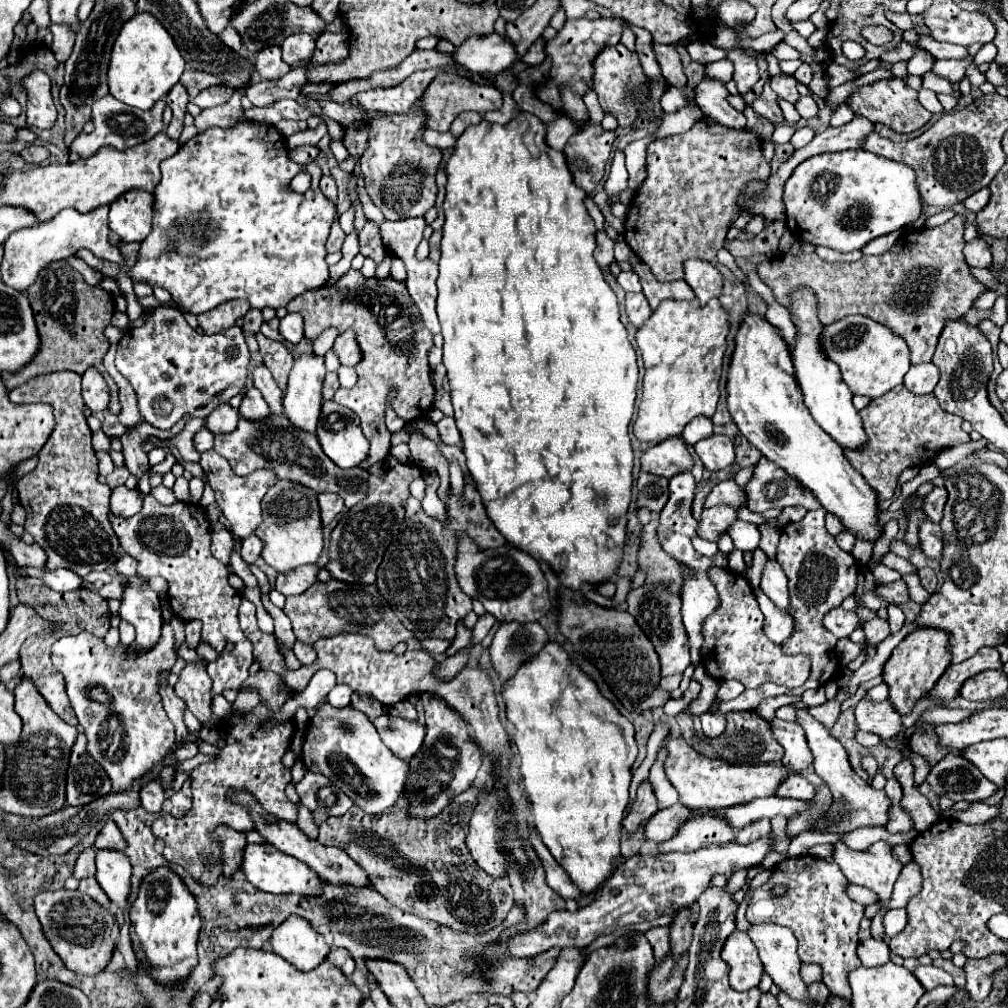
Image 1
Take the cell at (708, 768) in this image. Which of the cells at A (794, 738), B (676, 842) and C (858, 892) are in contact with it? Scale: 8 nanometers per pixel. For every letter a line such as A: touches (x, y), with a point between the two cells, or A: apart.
A: touches (785, 766)
B: touches (702, 809)
C: apart

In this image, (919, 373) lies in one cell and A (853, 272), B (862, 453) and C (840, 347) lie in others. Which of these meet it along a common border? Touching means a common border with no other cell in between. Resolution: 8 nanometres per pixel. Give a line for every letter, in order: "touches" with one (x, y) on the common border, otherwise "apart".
A: touches (920, 362)
B: touches (914, 392)
C: touches (905, 373)

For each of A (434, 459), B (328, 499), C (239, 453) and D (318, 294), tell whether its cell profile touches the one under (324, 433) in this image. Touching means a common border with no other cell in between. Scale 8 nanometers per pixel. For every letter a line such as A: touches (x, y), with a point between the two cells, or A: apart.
A: apart
B: apart
C: touches (330, 458)
D: touches (360, 427)

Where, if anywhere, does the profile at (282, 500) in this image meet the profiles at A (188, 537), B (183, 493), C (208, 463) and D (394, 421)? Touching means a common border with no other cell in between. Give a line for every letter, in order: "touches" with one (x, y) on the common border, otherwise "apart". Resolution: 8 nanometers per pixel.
A: apart
B: apart
C: touches (261, 507)
D: apart

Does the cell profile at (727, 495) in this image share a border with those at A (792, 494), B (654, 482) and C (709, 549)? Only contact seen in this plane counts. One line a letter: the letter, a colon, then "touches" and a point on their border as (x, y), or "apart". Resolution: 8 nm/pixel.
A: touches (747, 495)
B: apart
C: apart

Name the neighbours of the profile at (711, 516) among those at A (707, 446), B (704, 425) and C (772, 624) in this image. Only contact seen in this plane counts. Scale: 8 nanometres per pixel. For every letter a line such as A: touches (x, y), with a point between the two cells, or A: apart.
A: apart
B: apart
C: apart

